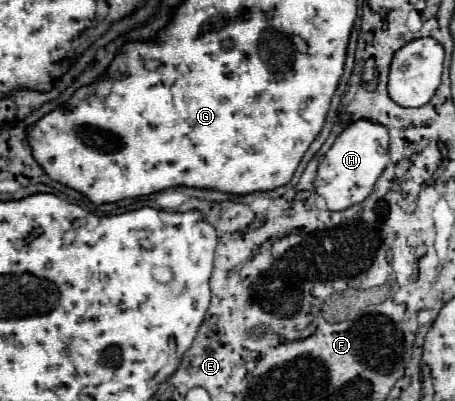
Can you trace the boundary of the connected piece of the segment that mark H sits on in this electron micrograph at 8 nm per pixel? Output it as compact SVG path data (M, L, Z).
M359 119L353 121L331 145L323 161L319 163L317 177L315 177L315 191L325 197L327 207L331 211L341 211L351 205L361 203L371 191L383 169L387 167L387 153L389 153L389 139L387 129L375 121Z

